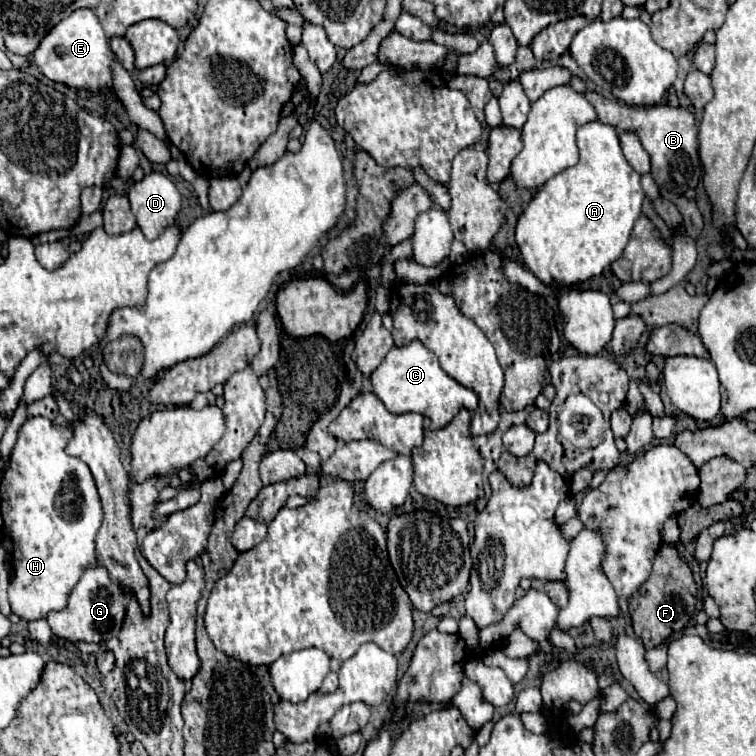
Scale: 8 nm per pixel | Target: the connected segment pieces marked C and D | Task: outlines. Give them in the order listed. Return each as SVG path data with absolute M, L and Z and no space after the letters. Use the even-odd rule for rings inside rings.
M413 340L407 346L393 346L383 362L371 372L371 386L373 394L385 404L385 408L393 414L405 414L405 412L417 412L431 420L431 426L435 430L445 428L453 416L461 410L475 410L477 408L477 396L469 388L463 388L459 382L455 382L451 376L447 376L439 360L433 352L429 352L419 340Z
M151 172L135 182L129 190L131 210L143 234L153 240L171 226L181 208L181 194L175 184L161 172Z

